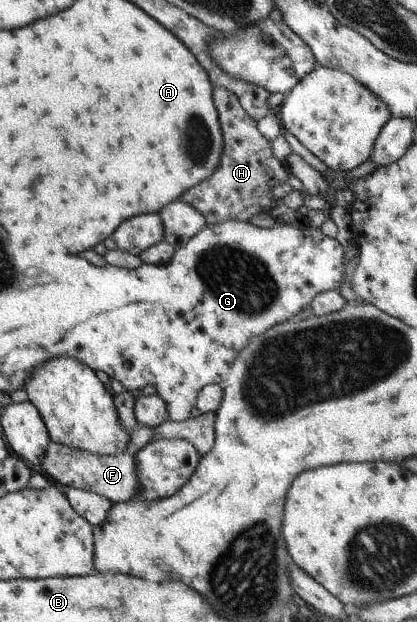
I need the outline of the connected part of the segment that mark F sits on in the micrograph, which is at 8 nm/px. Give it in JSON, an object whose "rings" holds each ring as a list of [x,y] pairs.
{"rings":[[[48,442],[42,457],[39,459],[39,469],[49,481],[58,481],[68,487],[90,490],[106,497],[112,503],[127,502],[135,497],[137,479],[135,476],[135,459],[130,455],[93,454],[82,450],[73,450],[71,447]]]}

